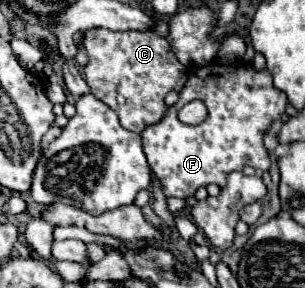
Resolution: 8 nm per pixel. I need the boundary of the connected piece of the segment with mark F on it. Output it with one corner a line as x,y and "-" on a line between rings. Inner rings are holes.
210,63
202,69
196,69
188,77
186,85
182,87
178,103
168,107
164,117
158,123
148,125
142,131
142,145
144,145
148,165
154,173
154,177
160,181
164,195
184,199
184,197
194,197
196,189
206,187
208,183
218,183
222,187
222,185
226,185
228,173
242,171
244,165
252,165
258,171
266,171
270,167
270,157
262,145
262,137
264,137
266,129
272,125
272,121
280,119
286,105
288,105
286,95
278,93
278,89
274,89
272,77
270,77
270,73
266,73
266,69
254,71
248,65
236,67
236,65
220,65
220,63
-
194,99
200,99
206,105
208,117
200,125
186,125
178,119
178,111

